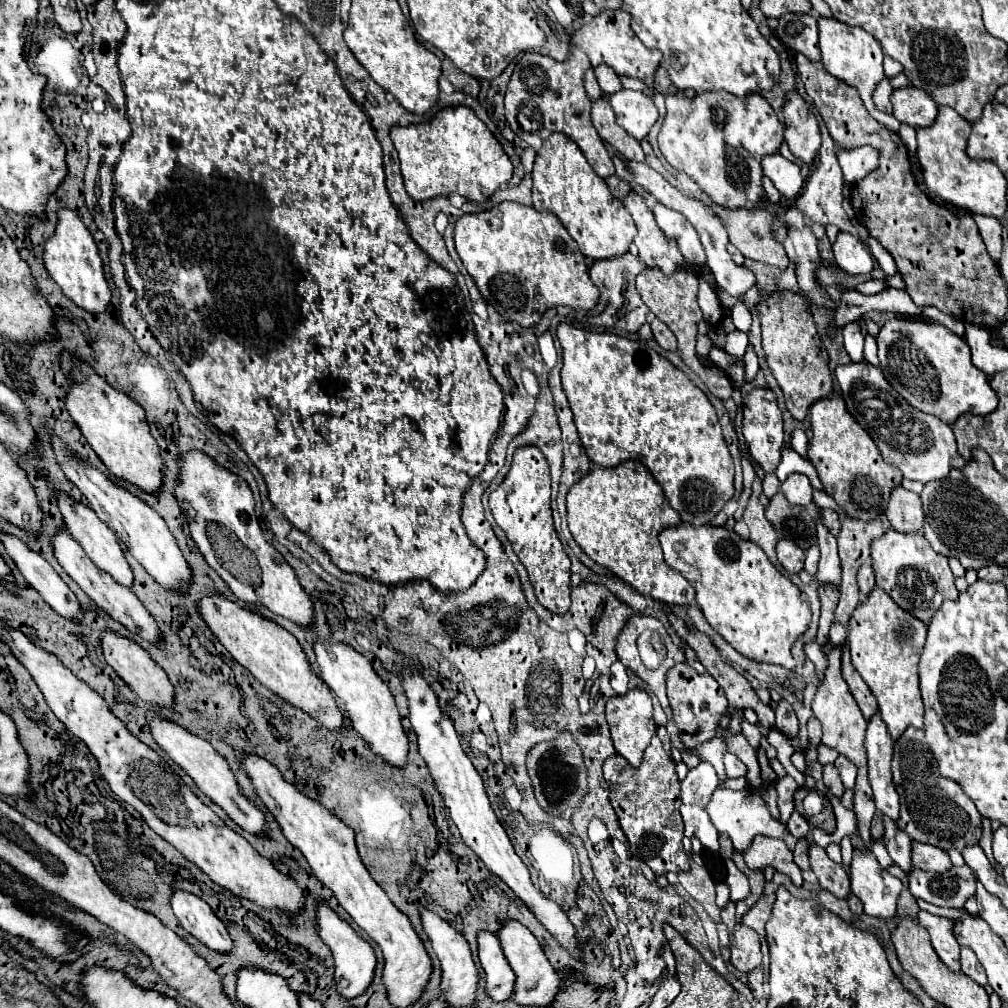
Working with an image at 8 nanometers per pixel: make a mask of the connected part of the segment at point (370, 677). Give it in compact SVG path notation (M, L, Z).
M315 640L313 644L317 656L317 668L323 682L343 700L345 714L351 720L353 728L367 740L371 750L381 756L385 762L393 766L405 766L405 756L409 752L409 742L401 726L401 716L395 706L393 694L389 692L387 684L381 676L373 670L371 662L357 652L347 642L321 642Z

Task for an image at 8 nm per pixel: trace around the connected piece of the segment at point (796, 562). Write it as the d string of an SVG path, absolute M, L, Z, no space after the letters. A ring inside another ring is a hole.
M791 540L777 542L777 560L789 574L799 574L803 570L805 552Z

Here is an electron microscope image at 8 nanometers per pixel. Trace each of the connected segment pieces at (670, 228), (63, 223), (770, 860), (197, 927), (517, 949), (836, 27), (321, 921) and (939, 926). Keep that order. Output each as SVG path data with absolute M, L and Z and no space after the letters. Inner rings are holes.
M657 204L653 208L653 214L655 214L655 220L657 220L659 228L663 230L663 234L677 242L683 258L695 266L707 268L707 256L705 256L703 244L695 232L695 228L691 226L691 222L683 214L679 214L671 208L665 208L663 204Z
M59 208L57 228L45 240L43 260L45 260L45 268L47 268L49 276L61 286L63 294L67 298L71 298L77 306L81 306L83 310L89 310L93 314L107 310L107 306L111 302L111 288L103 274L103 262L99 256L99 248L77 212L69 210L69 208Z
M755 836L753 844L745 850L743 858L745 858L749 868L763 870L765 866L773 866L775 870L787 874L793 880L795 886L801 886L801 882L803 882L801 870L793 862L791 850L779 838L775 840L775 838L769 838L769 836Z
M173 888L171 908L179 918L181 926L211 950L229 952L233 948L225 924L215 916L211 906L199 896Z
M507 920L501 924L501 928L495 934L501 942L501 948L503 948L503 954L509 962L509 966L513 968L513 972L517 976L513 1000L523 1004L523 1006L547 1006L547 1004L551 1004L551 1000L555 998L555 994L559 990L559 976L555 974L553 966L549 964L545 952L541 952L541 944L531 934L531 930L523 924L519 924L517 920Z
M821 16L817 20L819 24L819 46L821 46L821 62L825 66L827 72L831 72L833 76L837 76L839 80L855 86L859 90L859 96L865 104L865 108L869 110L869 114L873 118L877 118L881 124L885 124L887 128L891 128L893 132L899 130L899 122L891 116L891 114L883 114L875 108L871 96L873 96L873 90L877 86L877 82L885 76L883 74L883 52L881 52L881 46L879 42L869 34L865 32L863 28L855 28L855 26L849 26L849 24L843 24L839 22L837 18L825 18Z
M317 902L317 912L315 912L315 928L319 938L331 948L333 952L333 960L335 960L335 984L337 984L337 992L345 998L355 998L359 994L363 994L363 990L367 990L367 986L371 984L373 972L375 972L375 952L373 948L345 922L337 916L335 910L331 910L327 906L327 902Z
M919 910L917 924L929 932L931 944L933 944L937 956L941 958L941 962L949 970L959 972L961 970L961 966L959 966L959 944L957 944L955 936L951 934L953 922L949 918L939 918L939 916L933 916L929 912Z

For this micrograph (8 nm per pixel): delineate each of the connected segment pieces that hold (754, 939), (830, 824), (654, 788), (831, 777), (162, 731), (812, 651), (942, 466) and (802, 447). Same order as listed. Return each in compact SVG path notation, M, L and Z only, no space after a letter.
M739 924L731 934L731 964L735 970L747 974L749 970L761 966L761 942L755 930Z
M825 800L823 812L821 812L819 816L815 816L815 818L809 818L809 822L811 822L815 828L821 828L821 830L825 830L825 832L831 834L831 832L835 830L835 814L833 814L831 802Z
M657 736L651 738L651 744L647 746L645 758L643 758L639 768L629 766L619 754L607 758L605 764L603 764L603 776L609 784L611 806L617 814L617 818L619 818L619 824L621 824L627 840L629 840L631 856L645 862L657 876L669 874L669 872L681 874L683 870L687 870L689 858L683 850L683 818L681 818L681 812L679 812L679 806L681 806L681 802L679 802L679 778L677 778L677 772L675 772L675 762L663 750L661 740Z
M833 764L823 766L823 784L829 790L829 794L833 794L835 798L841 798L843 792L845 792L845 786L843 786L843 782L839 778L839 772L835 770Z
M151 716L149 718L149 728L151 728L151 736L169 754L169 758L175 764L179 764L195 780L195 784L201 788L201 792L205 796L209 796L215 804L219 804L235 824L239 824L243 830L253 832L253 834L263 832L263 826L265 826L263 812L241 794L229 764L225 762L225 758L221 754L217 754L213 750L213 746L207 740L203 740L199 736L193 736L189 730L185 730L183 726L175 724L175 722L171 722L163 716Z
M829 638L825 640L825 644L819 644L817 640L813 640L813 642L805 644L805 654L807 654L807 658L815 664L815 670L825 672L827 666L829 666L829 652L831 652L833 648L835 648L835 646L831 644Z
M851 362L837 366L835 376L841 386L847 412L863 430L867 430L871 440L881 450L883 460L903 472L903 478L927 484L931 480L945 478L951 468L965 466L965 460L957 452L951 426L903 402L903 398L895 394L879 368L873 368L867 362Z
M793 430L791 434L791 448L795 452L799 452L805 458L805 450L807 450L807 434L803 430Z

